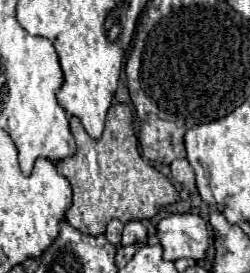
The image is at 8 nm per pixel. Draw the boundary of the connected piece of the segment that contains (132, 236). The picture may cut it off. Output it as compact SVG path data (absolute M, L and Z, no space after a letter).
M128 222L122 232L122 246L128 244L146 244L148 240L148 230L142 222Z

